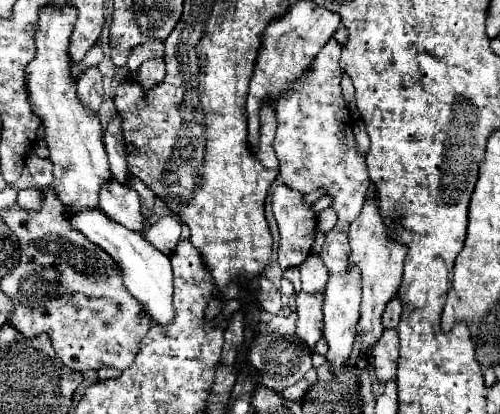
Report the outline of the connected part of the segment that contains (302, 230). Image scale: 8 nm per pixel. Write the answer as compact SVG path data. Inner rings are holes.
M279 185L273 191L271 205L273 205L273 215L275 215L275 221L279 225L279 237L281 237L279 239L279 265L281 265L281 269L297 267L309 257L311 245L315 241L317 213L313 209L313 203L307 203L303 193L293 191L293 189L285 187L285 185Z

